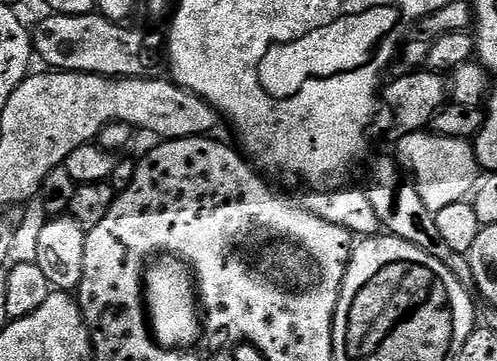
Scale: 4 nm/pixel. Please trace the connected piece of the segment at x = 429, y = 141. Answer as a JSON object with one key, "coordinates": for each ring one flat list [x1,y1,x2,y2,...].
{"coordinates":[[421,132,407,134,396,143,395,157,401,166,408,171,418,188,418,196,422,196,422,204,434,212,446,208,449,204,463,202,473,193,477,185,476,152,471,141,463,138,444,138,441,134]]}

